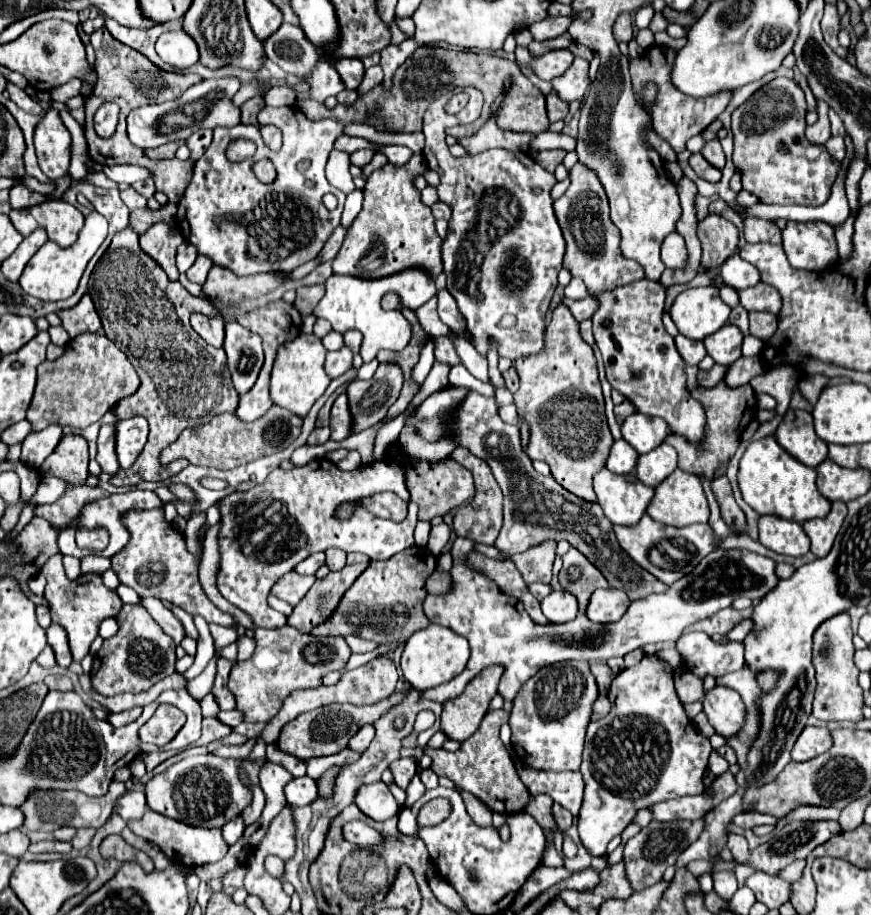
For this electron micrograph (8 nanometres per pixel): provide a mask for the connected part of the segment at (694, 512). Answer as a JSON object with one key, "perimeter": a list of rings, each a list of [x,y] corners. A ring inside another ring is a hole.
{"perimeter":[[[681,469],[673,471],[663,483],[655,487],[655,497],[647,507],[647,515],[673,527],[707,523],[709,505],[701,479]]]}

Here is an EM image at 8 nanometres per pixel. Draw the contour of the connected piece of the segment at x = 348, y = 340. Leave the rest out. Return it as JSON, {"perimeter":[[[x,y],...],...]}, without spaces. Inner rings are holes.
{"perimeter":[[[347,331],[347,333],[343,333],[343,341],[345,341],[345,345],[347,345],[353,353],[357,353],[357,351],[359,351],[361,339],[363,339],[363,335],[361,335],[361,333],[357,333],[357,331]]]}

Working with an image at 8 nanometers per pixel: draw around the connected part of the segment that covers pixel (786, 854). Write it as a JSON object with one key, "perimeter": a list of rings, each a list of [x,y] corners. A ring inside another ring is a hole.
{"perimeter":[[[815,821],[815,823],[789,823],[781,831],[777,831],[767,843],[759,845],[757,849],[747,849],[747,841],[741,835],[729,835],[727,847],[733,853],[733,861],[737,865],[749,865],[757,871],[763,871],[767,875],[777,875],[783,867],[793,863],[795,859],[805,859],[817,845],[823,841],[829,841],[833,835],[841,833],[841,827],[837,821]]]}

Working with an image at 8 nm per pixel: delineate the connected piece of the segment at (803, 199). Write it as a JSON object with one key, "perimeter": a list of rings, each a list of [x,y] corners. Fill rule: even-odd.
{"perimeter":[[[785,77],[773,79],[733,111],[733,163],[741,171],[743,189],[757,195],[761,203],[815,207],[829,199],[839,165],[821,145],[811,145],[805,139],[805,113],[807,103],[801,87]]]}

